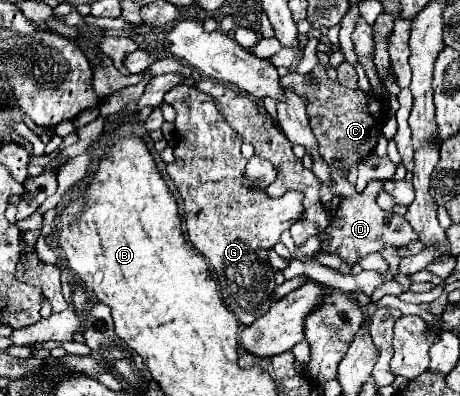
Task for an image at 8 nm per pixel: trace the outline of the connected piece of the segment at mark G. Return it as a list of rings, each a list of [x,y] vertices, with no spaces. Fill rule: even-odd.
[[[175,86],[165,94],[165,100],[177,110],[175,132],[177,142],[173,148],[175,162],[167,164],[167,176],[175,192],[183,200],[185,228],[191,244],[207,258],[213,268],[223,302],[231,306],[239,322],[245,326],[253,324],[271,306],[271,294],[275,290],[275,270],[269,264],[269,250],[279,242],[279,236],[289,230],[303,216],[303,192],[287,192],[281,198],[269,198],[263,190],[249,190],[243,184],[247,160],[241,154],[241,136],[225,122],[223,114],[217,110],[213,96],[199,92],[195,86]]]

